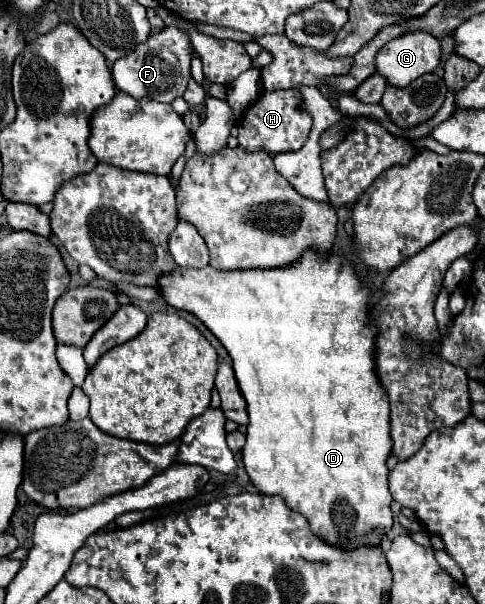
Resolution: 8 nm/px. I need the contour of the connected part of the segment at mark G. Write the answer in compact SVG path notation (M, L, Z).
M414 31L388 41L376 57L376 71L392 87L408 87L440 63L440 41L428 33Z

